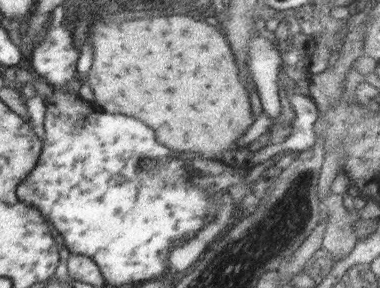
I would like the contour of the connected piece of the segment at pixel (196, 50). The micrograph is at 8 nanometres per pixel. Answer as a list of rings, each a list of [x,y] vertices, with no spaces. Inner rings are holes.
[[[153,16],[153,18],[129,18],[129,20],[97,20],[91,24],[91,30],[89,30],[89,38],[87,42],[91,44],[93,48],[93,66],[89,70],[89,76],[87,76],[87,82],[95,94],[95,100],[97,104],[109,112],[109,114],[129,114],[129,116],[135,116],[139,118],[141,122],[145,122],[149,128],[155,130],[155,136],[157,140],[175,150],[175,152],[197,152],[197,154],[205,154],[206,162],[220,161],[222,152],[235,150],[235,142],[239,136],[243,136],[243,132],[249,128],[254,122],[253,112],[251,112],[251,104],[249,104],[249,96],[239,80],[239,70],[237,70],[237,64],[235,64],[235,58],[231,54],[231,48],[225,40],[225,36],[215,28],[215,26],[209,26],[207,22],[199,22],[191,16]]]

